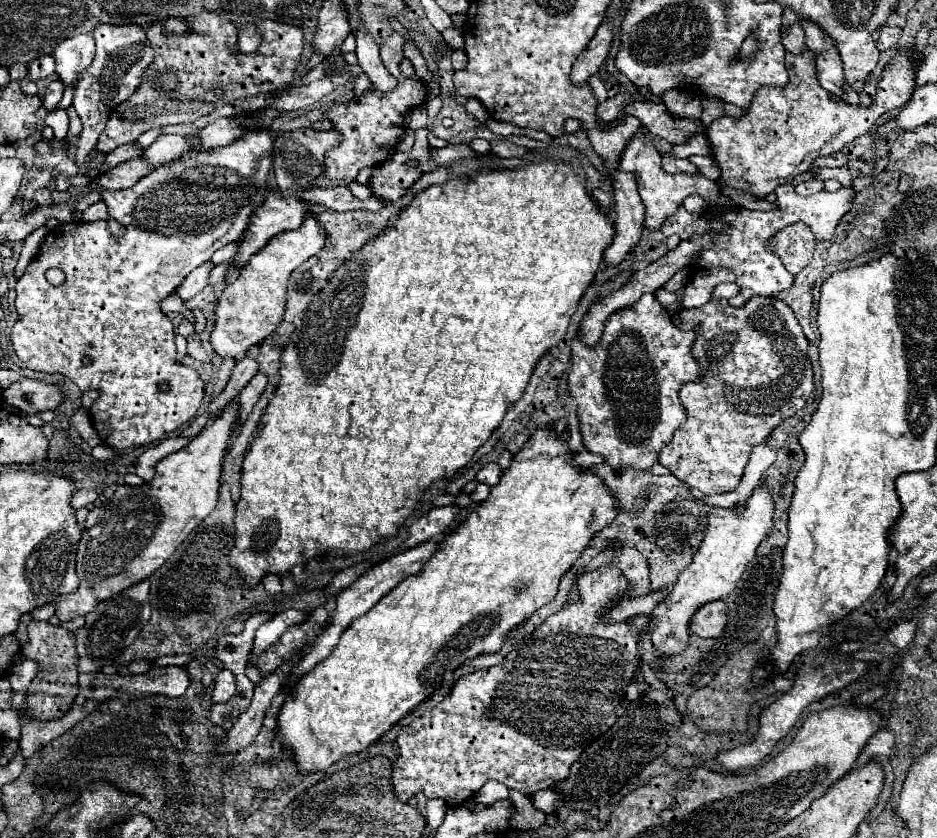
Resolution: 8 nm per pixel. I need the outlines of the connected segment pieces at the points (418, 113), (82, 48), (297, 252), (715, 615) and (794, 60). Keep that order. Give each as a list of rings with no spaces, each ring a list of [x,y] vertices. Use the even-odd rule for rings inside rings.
[[[419,107],[419,109],[413,109],[411,115],[407,117],[407,127],[409,129],[419,129],[419,127],[425,127],[427,125],[427,109],[425,107]]]
[[[79,35],[73,39],[65,39],[55,47],[55,61],[57,61],[57,77],[63,85],[75,87],[79,75],[91,65],[95,55],[95,41],[93,35]]]
[[[307,215],[299,229],[285,231],[275,235],[259,253],[251,257],[251,261],[239,271],[239,277],[229,283],[217,303],[215,311],[215,329],[211,333],[211,345],[221,357],[241,357],[249,351],[249,347],[259,345],[265,337],[269,337],[285,311],[285,291],[287,279],[301,263],[319,253],[325,243],[325,231],[321,223]]]
[[[711,601],[703,605],[695,617],[691,619],[691,633],[709,639],[719,637],[725,631],[725,603],[723,601]]]
[[[807,49],[799,55],[785,51],[785,67],[789,69],[789,85],[783,89],[761,87],[755,93],[755,97],[751,101],[751,109],[745,117],[733,119],[733,117],[725,115],[725,117],[715,119],[713,125],[707,129],[707,137],[709,137],[711,149],[713,149],[711,155],[717,161],[719,169],[721,169],[721,179],[727,185],[747,191],[755,197],[765,197],[767,193],[773,193],[779,185],[791,183],[793,177],[809,171],[813,161],[819,155],[831,155],[831,153],[841,151],[847,143],[865,135],[877,123],[879,117],[883,117],[885,113],[889,113],[893,109],[903,107],[915,91],[915,73],[917,73],[917,67],[921,65],[921,59],[915,59],[911,53],[895,53],[883,69],[883,75],[877,83],[877,93],[875,93],[871,105],[863,107],[863,105],[849,105],[845,101],[839,101],[839,103],[833,101],[831,93],[825,91],[817,81],[815,57],[817,57],[817,53],[811,49]]]

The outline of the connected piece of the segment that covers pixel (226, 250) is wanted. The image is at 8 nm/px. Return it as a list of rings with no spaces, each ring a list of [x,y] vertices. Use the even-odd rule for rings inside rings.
[[[231,243],[231,245],[227,245],[227,247],[223,247],[223,249],[219,249],[209,261],[213,263],[213,267],[215,265],[221,265],[221,263],[225,263],[225,261],[229,261],[231,257],[233,257],[233,253],[237,251],[237,243]]]

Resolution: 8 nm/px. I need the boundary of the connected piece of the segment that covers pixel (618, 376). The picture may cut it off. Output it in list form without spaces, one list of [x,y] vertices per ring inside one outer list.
[[[651,293],[643,295],[635,305],[617,311],[617,315],[611,315],[605,323],[603,337],[595,347],[585,347],[579,339],[573,339],[569,389],[579,403],[577,415],[587,451],[603,455],[615,469],[651,469],[659,451],[667,445],[667,441],[671,441],[675,427],[679,427],[679,423],[687,417],[677,393],[683,383],[699,379],[699,363],[695,363],[695,357],[691,355],[693,341],[695,331],[679,331],[671,323],[665,307]]]

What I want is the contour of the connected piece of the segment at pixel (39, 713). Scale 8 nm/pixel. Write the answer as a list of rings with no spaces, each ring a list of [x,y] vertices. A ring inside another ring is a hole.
[[[33,619],[27,625],[29,631],[29,641],[23,645],[21,653],[27,655],[29,659],[37,659],[39,661],[39,671],[29,687],[27,693],[27,701],[21,707],[21,711],[25,711],[25,715],[21,719],[43,719],[43,721],[51,721],[57,717],[63,717],[73,699],[77,697],[79,685],[77,685],[77,651],[75,651],[75,635],[63,627],[53,627],[47,621],[37,621]],[[33,693],[43,693],[43,695],[33,695]]]

